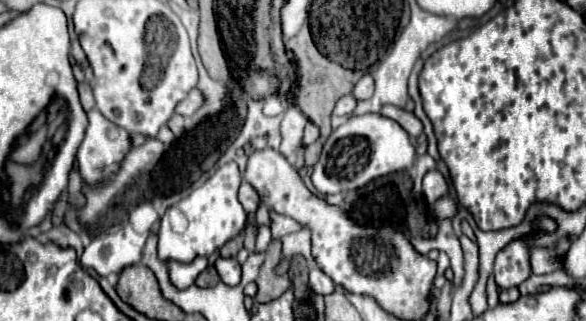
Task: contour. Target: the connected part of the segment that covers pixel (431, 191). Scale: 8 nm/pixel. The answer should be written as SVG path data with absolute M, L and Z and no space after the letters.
M433 169L423 177L423 195L427 199L427 203L435 203L441 197L449 195L449 185L445 181L445 177Z

